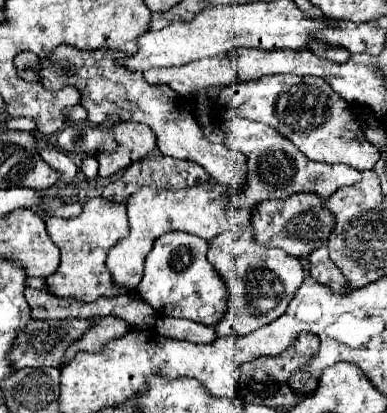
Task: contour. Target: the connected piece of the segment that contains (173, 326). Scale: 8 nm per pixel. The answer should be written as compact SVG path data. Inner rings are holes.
M160 317L156 323L156 331L170 339L182 339L190 343L212 343L216 339L216 333L208 325L198 325L188 319L176 319L176 317Z

